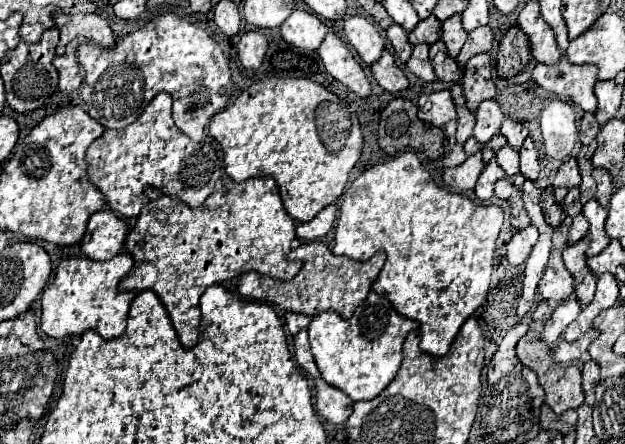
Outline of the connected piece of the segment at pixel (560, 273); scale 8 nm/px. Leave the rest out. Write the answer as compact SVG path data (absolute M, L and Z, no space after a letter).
M566 217L566 221L554 229L548 267L544 269L544 275L542 275L540 287L538 287L542 297L552 303L560 303L560 301L568 299L574 291L572 273L566 269L566 265L562 261L562 249L566 247L566 241L568 241L568 227L570 227L570 217Z

